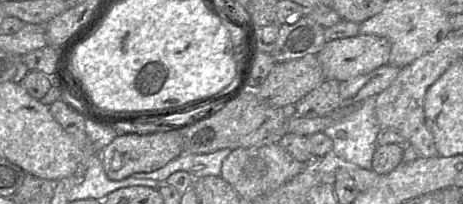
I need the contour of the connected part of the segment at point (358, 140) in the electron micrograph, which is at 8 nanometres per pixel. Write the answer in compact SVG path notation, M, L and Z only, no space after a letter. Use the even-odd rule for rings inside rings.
M368 97L323 133L333 142L332 154L349 164L372 170L379 130L375 97Z

